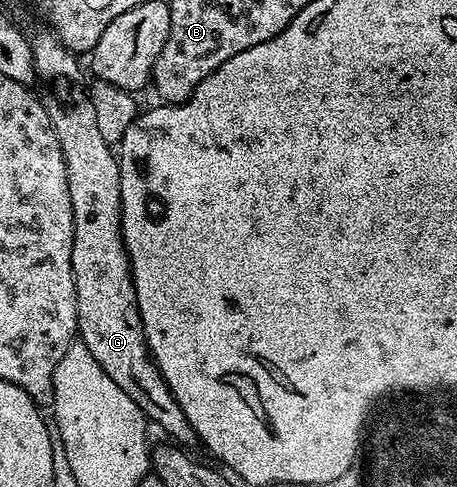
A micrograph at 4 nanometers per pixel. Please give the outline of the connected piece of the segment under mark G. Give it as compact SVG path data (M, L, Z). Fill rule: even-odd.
M44 28L37 35L29 38L33 63L37 73L39 86L45 89L40 95L45 105L47 116L51 120L51 128L59 140L59 148L63 152L63 160L67 168L67 192L71 192L71 212L73 213L73 247L71 248L71 268L77 293L77 332L79 341L87 344L91 356L99 360L103 372L139 404L146 419L154 427L157 426L165 434L170 434L174 443L185 448L198 445L199 439L194 432L183 408L175 400L167 380L159 372L149 345L143 332L143 324L137 307L133 269L129 267L129 253L125 251L125 240L121 235L121 164L114 147L103 140L103 132L99 132L99 120L95 120L95 104L91 97L91 86L85 83L85 74L81 71L78 55L73 54L57 38L52 29Z

